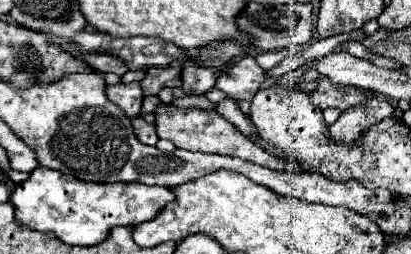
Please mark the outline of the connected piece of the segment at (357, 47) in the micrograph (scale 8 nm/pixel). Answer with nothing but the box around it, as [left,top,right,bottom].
[342,40,376,64]

